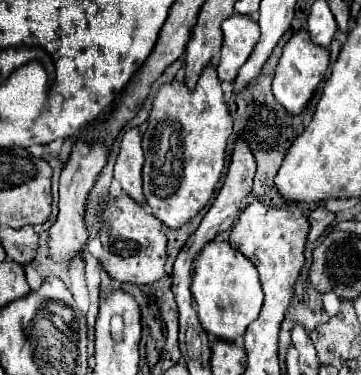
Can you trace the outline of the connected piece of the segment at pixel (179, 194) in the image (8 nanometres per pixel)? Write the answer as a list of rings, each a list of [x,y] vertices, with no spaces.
[[[212,64],[200,74],[200,80],[194,90],[188,90],[182,82],[164,84],[160,88],[154,100],[152,114],[148,118],[148,128],[144,132],[142,146],[146,156],[146,164],[144,164],[146,206],[158,220],[162,220],[164,226],[182,228],[208,204],[208,200],[212,198],[216,186],[224,176],[226,146],[228,146],[230,134],[232,134],[232,118],[224,104],[220,80]]]

